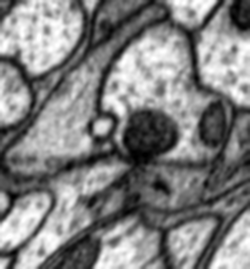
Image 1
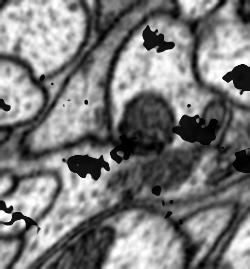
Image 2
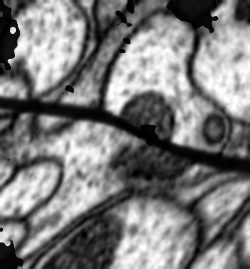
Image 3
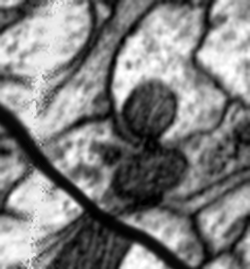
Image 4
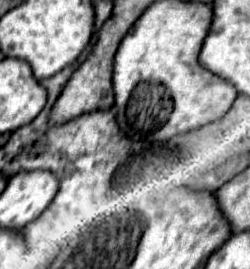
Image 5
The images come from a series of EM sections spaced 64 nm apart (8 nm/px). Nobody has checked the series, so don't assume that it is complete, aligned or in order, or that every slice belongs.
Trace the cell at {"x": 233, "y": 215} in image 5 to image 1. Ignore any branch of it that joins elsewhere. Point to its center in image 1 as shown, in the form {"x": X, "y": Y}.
{"x": 185, "y": 246}

